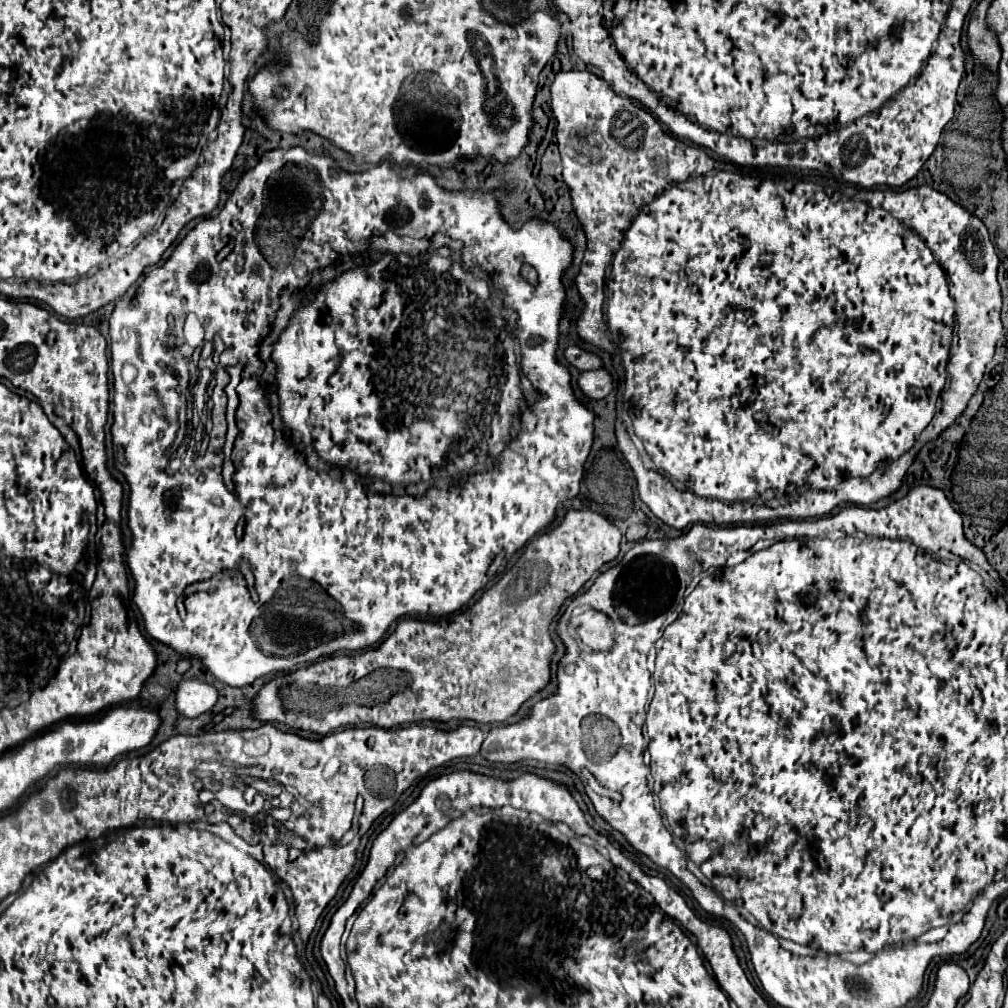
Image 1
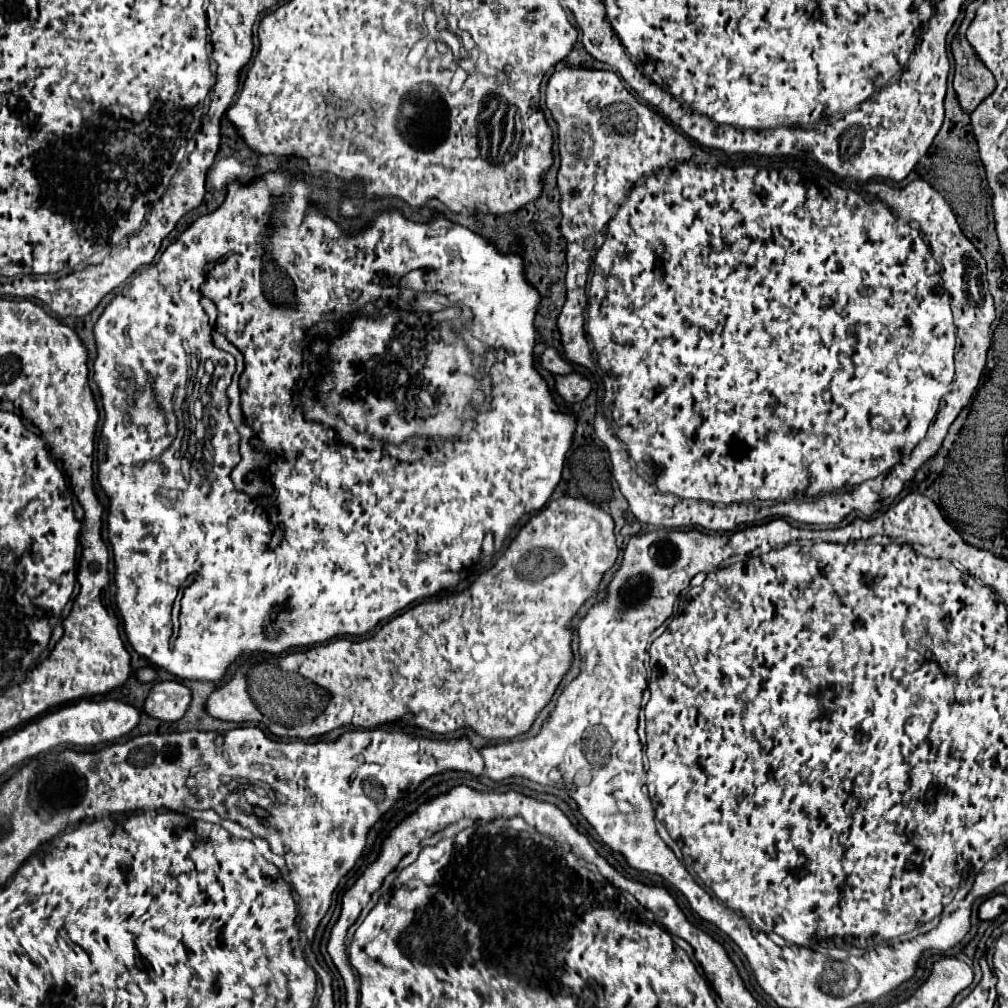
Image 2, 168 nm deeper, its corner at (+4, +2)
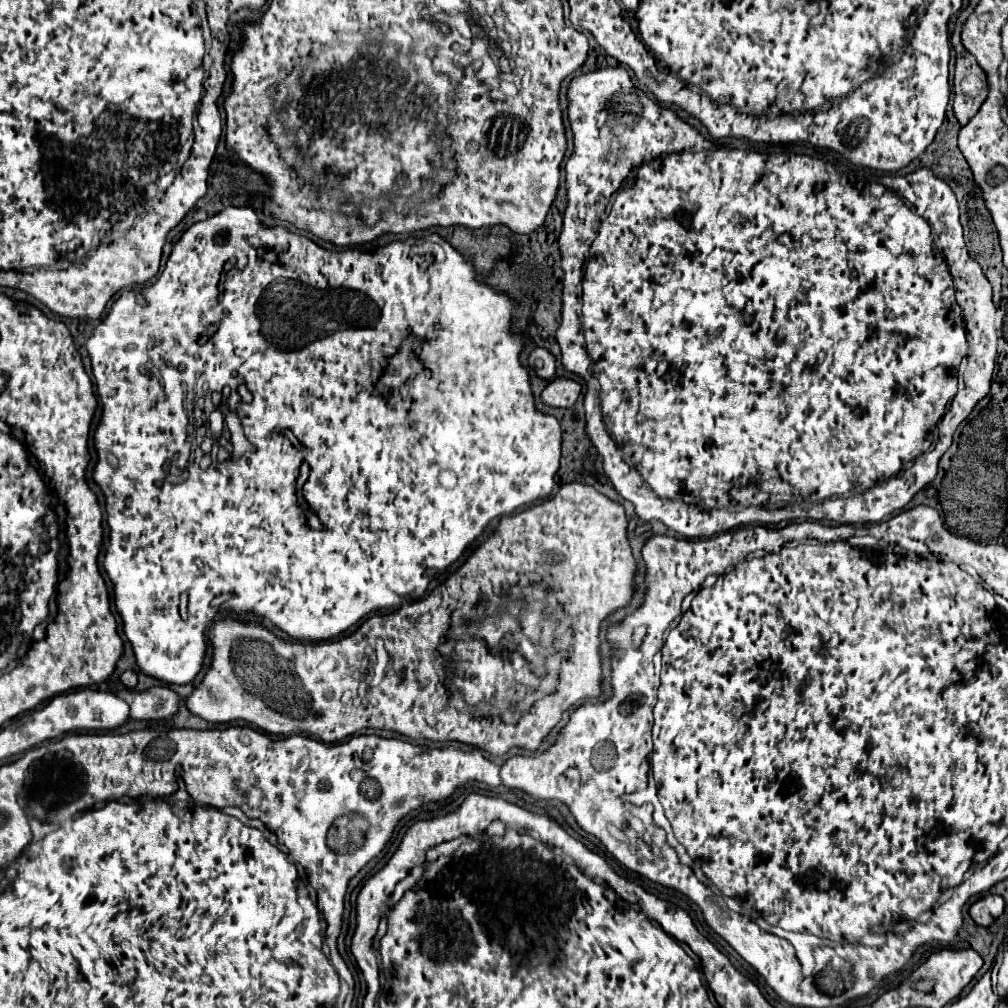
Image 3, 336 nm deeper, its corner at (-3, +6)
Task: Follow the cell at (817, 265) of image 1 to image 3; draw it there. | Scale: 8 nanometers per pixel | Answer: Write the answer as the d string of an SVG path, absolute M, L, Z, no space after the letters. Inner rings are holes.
M603 68L603 70L595 70L595 72L589 72L589 74L581 74L581 76L577 76L577 78L575 78L575 80L573 80L573 82L571 82L571 86L569 86L569 122L571 122L571 128L573 128L573 136L575 136L575 150L573 150L573 154L571 154L571 158L569 158L569 160L567 160L567 166L565 166L565 172L567 172L567 178L565 178L565 182L567 182L567 192L569 192L569 200L567 200L567 210L565 210L565 214L563 214L563 228L561 228L561 234L559 234L559 252L561 252L561 268L563 268L563 274L565 274L565 276L563 276L563 308L561 308L561 314L563 314L563 320L561 320L561 324L559 324L559 328L557 328L557 332L555 332L555 340L557 340L557 342L559 342L559 348L561 348L561 366L563 366L563 368L565 368L565 370L567 370L567 372L573 372L573 374L577 374L577 376L581 376L581 378L583 378L583 380L585 380L585 382L587 382L587 394L585 394L585 402L583 402L583 406L585 406L585 422L587 422L587 424L585 424L585 432L587 432L587 436L589 436L589 440L591 440L591 444L593 444L593 446L595 446L595 448L597 448L597 454L599 454L599 456L601 456L601 460L603 460L603 470L605 470L605 476L607 476L607 478L609 478L609 480L611 480L611 484L613 484L613 488L615 488L615 492L617 492L617 494L619 494L619 496L621 496L621 498L625 498L625 500L629 500L629 502L631 502L631 504L633 504L633 506L635 506L635 514L637 514L637 516L639 516L639 518L641 518L641 520L642 520L642 521L643 521L643 522L644 522L644 523L647 523L647 522L650 522L650 521L651 521L651 520L659 520L659 522L663 522L663 524L665 524L665 526L667 526L667 528L671 528L671 530L675 530L675 532L679 532L679 534L683 534L683 536L685 536L685 538L707 538L707 536L713 536L713 534L717 534L717 532L723 532L723 530L731 530L731 528L737 528L737 526L743 526L743 524L751 524L751 522L759 522L759 524L779 524L779 522L785 522L785 520L795 520L795 518L813 518L813 520L823 520L823 518L825 518L825 520L833 520L833 522L837 522L837 524L867 524L867 522L881 522L881 520L883 520L883 518L885 518L885 516L889 516L889 514L891 514L891 512L895 512L895 510L901 510L901 508L903 508L903 506L905 506L905 504L909 504L909 500L911 500L911 498L913 498L913 496L915 496L915 494L917 494L917 492L919 492L919 490L923 490L923 488L925 488L925 486L929 486L929 484L931 484L931 482L933 482L933 478L935 478L935 476L937 476L937 462L939 462L939 458L941 458L941 456L943 456L943 454L945 454L945 450L947 450L947 448L949 448L949 446L951 446L951 438L953 438L953 434L955 434L955 430L957 430L957 426L959 426L959 424L961 424L961 422L963 422L963 420L965 420L965 418L967 418L967 416L969 416L969 414L971 414L971 412L973 412L973 408L975 408L975 406L977 406L977 402L979 402L979 400L983 400L983 398L985 398L985 396L987 396L987 394L989 394L989 388L991 388L991 376L993 376L993 368L995 368L995 358L997 358L997 338L999 338L999 336L997 336L997 330L995 330L995 310L997 310L997 308L995 308L995 304L993 304L993 300L991 300L991 284L989 284L989 280L987 280L987 278L985 278L985 274L983 274L983 270L981 270L981 266L979 266L979 264L977 264L977 262L975 262L975 260L973 260L973 258L971 258L971 256L969 256L969 252L967 252L967 246L965 246L965 240L963 240L963 228L961 228L961 222L959 222L959 206L957 206L957 200L955 200L955 194L953 194L953 190L951 190L951 188L949 188L949 186L947 186L947 182L943 182L943 180L941 180L941 178L937 178L937 176L935 176L935 174L933 174L933 172L931 172L931 170L929 170L929 168L917 168L917 170L915 170L915 172L911 172L911 174L905 174L905 176L897 176L897 192L895 192L895 190L893 190L893 178L895 178L895 176L891 176L891 174L885 174L885 172L873 172L873 170L869 170L869 168L857 168L857 166L849 166L849 164L831 164L831 162L823 162L823 160L817 160L817 158L809 158L809 156L797 156L797 154L765 154L765 153L761 153L761 152L757 152L757 151L745 151L745 150L740 150L740 149L726 149L726 148L719 148L719 149L715 149L715 150L705 150L705 148L701 148L701 150L697 150L697 152L683 152L683 150L689 150L689 148L693 148L693 146L695 146L695 144L689 144L689 136L691 136L691 140L693 140L693 142L695 142L695 140L697 140L697 138L695 138L695 136L699 136L699 132L697 132L697 130L695 130L695 128L693 128L693 126L689 126L689 124L687 124L687 122L685 122L685 120L681 120L681 118L679 118L679 116L677 116L677 114L675 114L675 110L671 110L671 108L665 108L665 106L661 106L661 104L659 104L659 102L655 102L655 100L653 100L653 98L649 98L649 96L647 96L647 94L645 94L645 92L643 92L643 90L639 90L639 88L637 88L637 86L635 86L635 84L633 84L633 80L631 80L631 76L629 76L629 74L627 74L627 70L623 70L623 68ZM613 122L615 122L615 124L613 124ZM617 122L619 122L619 124L617 124ZM675 152L677 152L677 156L663 156L663 154L675 154ZM651 158L657 158L657 160L651 160ZM647 160L649 160L649 164L643 164L643 162L647 162ZM637 166L641 166L641 168L637 168ZM633 168L635 168L635 170L633 170ZM631 170L633 170L633 172L631 172ZM629 172L631 172L631 174L629 174ZM627 176L629 176L629 180L625 180L625 178L627 178ZM623 180L625 180L625 184L623 184ZM621 184L623 184L623 186L621 186ZM615 192L617 192L617 196L615 196L615 202L613 202L613 206L611 206L611 212L609 212L609 216L607 216L607 204L609 204L609 198L611 198L611 196L613 196L613 194L615 194ZM897 194L899 194L899 196L897 196ZM901 196L903 196L903 198L905 198L905 200L907 200L907 202L909 202L909 204L911 204L911 206L913 206L913 208L915 208L915 212L913 212L913 210L911 210L911 208L909 208L909 204L905 204L905 200L901 200ZM917 214L919 214L919 216L917 216ZM605 216L607 216L607 218L605 218ZM599 218L605 218L605 220L603 220L603 222L601 222L601 228L599 228ZM923 218L925 218L925 220L927 220L927 222L929 222L929 224L927 224L927 222L925 222L925 220L923 220ZM929 226L931 226L931 230L929 230ZM597 228L599 228L599 232L597 232ZM595 236L597 236L597 238L595 238ZM933 238L935 238L935 240L933 240ZM591 242L593 242L593 244L591 244ZM935 242L937 242L937 246L935 246ZM589 246L591 246L591 248L589 248ZM587 252L589 252L589 254L591 254L591 258L589 258L589 260L587 260L587 266L585 266L585 274L583 274L583 264L585 264L585 258L587 258ZM941 252L943 252L943 254L945 254L945 256L941 256ZM945 260L947 260L947 262L945 262ZM947 264L949 264L949 266L947 266ZM949 272L951 272L951 274L949 274ZM951 276L953 276L953 280L951 280ZM581 280L583 280L583 282L581 282ZM953 284L955 284L955 288L953 288ZM581 286L583 286L583 328L581 328ZM955 290L957 290L957 302L955 302ZM957 304L959 304L959 306L961 306L961 310L963 310L963 314L961 314L961 318L963 318L963 320L965 320L965 328L963 328L963 324L957 324L957 322L955 322L955 306L957 306ZM965 332L967 332L967 338L965 338ZM583 334L585 334L585 338L583 338ZM887 336L889 336L889 338L887 338ZM585 342L587 342L587 352L585 352ZM967 342L969 342L969 354L967 354L967 356L965 356L965 352L967 352ZM659 352L661 352L661 354L659 354ZM587 354L589 354L589 356L587 356ZM963 356L965 356L965 360L963 360ZM592 360L593 360L593 361L592 361ZM961 360L963 360L963 362L961 362ZM592 364L593 364L593 372L592 372L592 370L591 370L591 367L592 367ZM959 364L961 364L961 366L959 366ZM957 368L959 368L959 370L961 370L961 374L963 374L963 384L965 384L965 386L963 386L963 388L959 388L959 392L957 392ZM643 372L645 372L645 374L643 374ZM593 374L595 374L595 377L594 377L594 375L593 375ZM596 378L597 378L597 379L596 379ZM598 380L599 380L599 382L598 382ZM599 386L601 386L601 390L599 390L599 398L598 398L598 387L599 387ZM955 394L957 394L957 396L955 396ZM953 396L955 396L955 398L953 398ZM599 400L601 400L601 406L600 406L600 402L599 402ZM951 400L953 400L953 402L951 402ZM949 402L951 402L951 408L949 408L949 410L947 410L947 414L945 414L945 408L947 408L947 404L949 404ZM601 410L603 410L603 418L601 418ZM943 414L945 414L945 416L943 416ZM941 416L943 416L943 420L941 420ZM603 420L605 420L605 424L607 424L607 428L609 428L609 430L607 430L607 428L605 428L605 424L603 424ZM939 420L941 420L941 424L939 424L939 426L937 426L937 422L939 422ZM935 426L937 426L937 428L939 428L939 440L937 440L937 444L935 444L935 448L933 448L933 450L929 450L929 452L925 452L925 450L927 450L927 448L929 448L929 446L931 446L931 442L933 442L933 430L935 430ZM609 432L611 432L611 436L613 436L613 438L611 438L611 436L609 436ZM613 440L615 440L615 442L613 442ZM741 442L743 442L743 444L741 444ZM615 444L617 444L617 446L619 446L619 448L617 448L617 446L615 446ZM619 449L620 449L620 450L619 450ZM733 450L735 450L735 452L733 452ZM737 450L745 450L745 452L737 452ZM923 452L925 452L925 453L923 453ZM621 453L622 453L622 454L623 454L623 456L621 456ZM741 454L743 454L743 458L741 458ZM921 454L922 454L922 455L921 455ZM917 456L919 456L919 458L917 458ZM915 458L917 458L917 459L915 459ZM911 460L915 460L915 461L914 461L914 463L913 463L913 464L909 464L909 468L905 468L905 472L899 472L899 470L901 470L901 468L903 468L903 466L905 466L905 464L907 464L907 462L911 462ZM633 466L635 466L635 467L633 467ZM635 468L637 468L637 470L635 470ZM897 472L899 472L899 474L897 474ZM893 474L897 474L897 476L893 476ZM653 476L655 476L655 478L653 478ZM679 476L681 476L681 480L679 480ZM643 480L645 480L645 482L647 482L647 484L649 484L649 486L651 486L651 488L653 488L653 490L651 490L651 488L649 488L649 486L647 486L647 484L645 484L645 482L643 482ZM883 480L887 480L887 482L885 482L885 484L879 484L879 482L883 482ZM873 486L877 486L877 488L873 488ZM831 488L833 488L833 490L831 490ZM863 488L869 488L869 490L865 490L865 492L859 492L859 490L863 490ZM655 492L657 492L657 494L655 494ZM659 496L661 496L661 498L659 498ZM681 496L687 496L687 500L689 500L689 502L691 502L691 504L701 504L701 508L725 508L725 510L701 510L701 508L697 508L697 506L689 506L689 504L685 504L685 502L675 502L675 500L672 500L672 498L681 498ZM831 496L837 496L837 498L831 498ZM661 499L664 499L664 500L661 500ZM821 500L823 500L823 502L821 502ZM733 504L769 504L769 506L775 506L775 504L783 504L783 506L785 506L785 508L767 508L767 506L735 506L735 508L727 508L727 506L733 506Z

